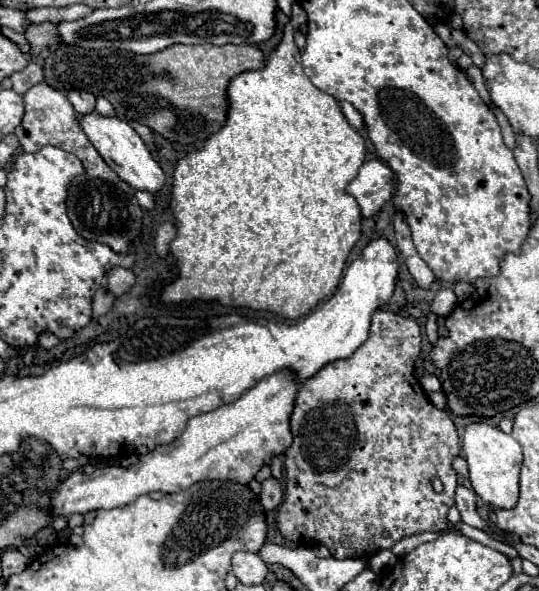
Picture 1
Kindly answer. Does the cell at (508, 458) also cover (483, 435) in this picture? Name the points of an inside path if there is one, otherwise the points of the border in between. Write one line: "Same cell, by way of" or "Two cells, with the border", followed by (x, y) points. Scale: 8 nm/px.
Same cell, by way of (505, 452)

